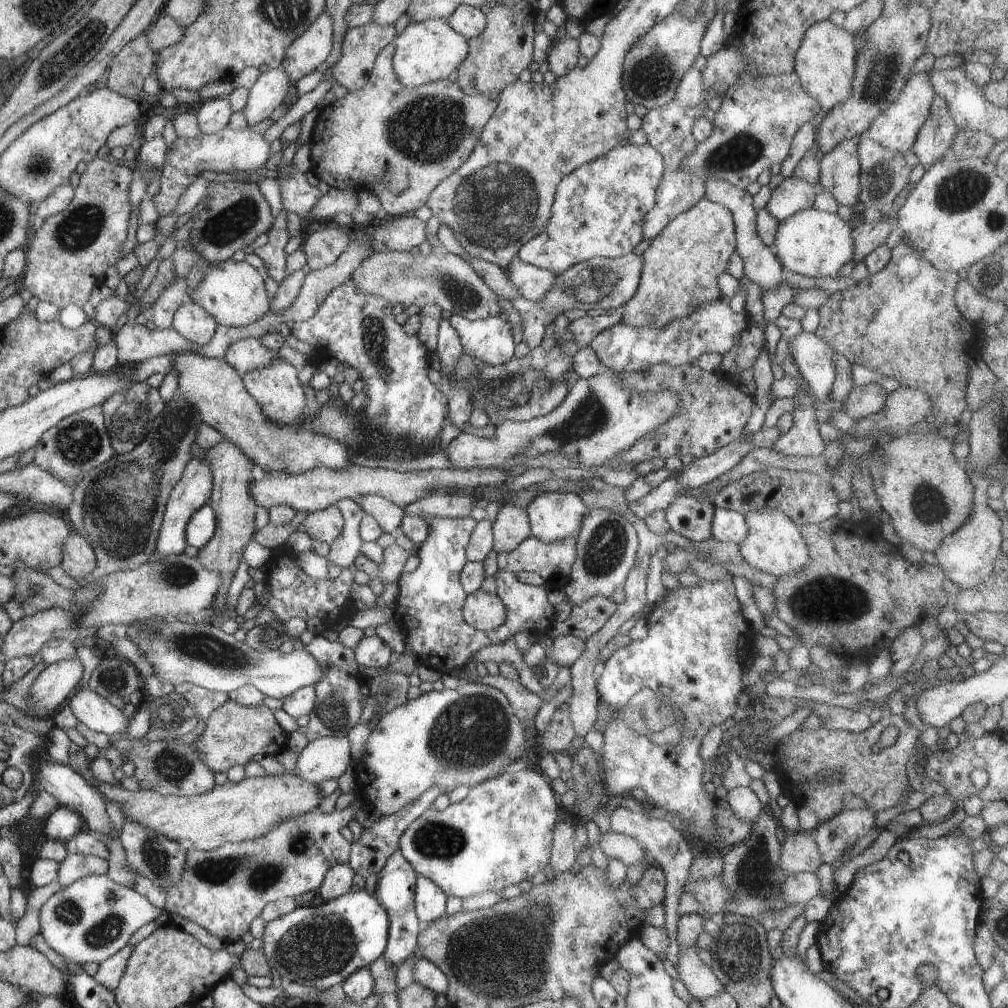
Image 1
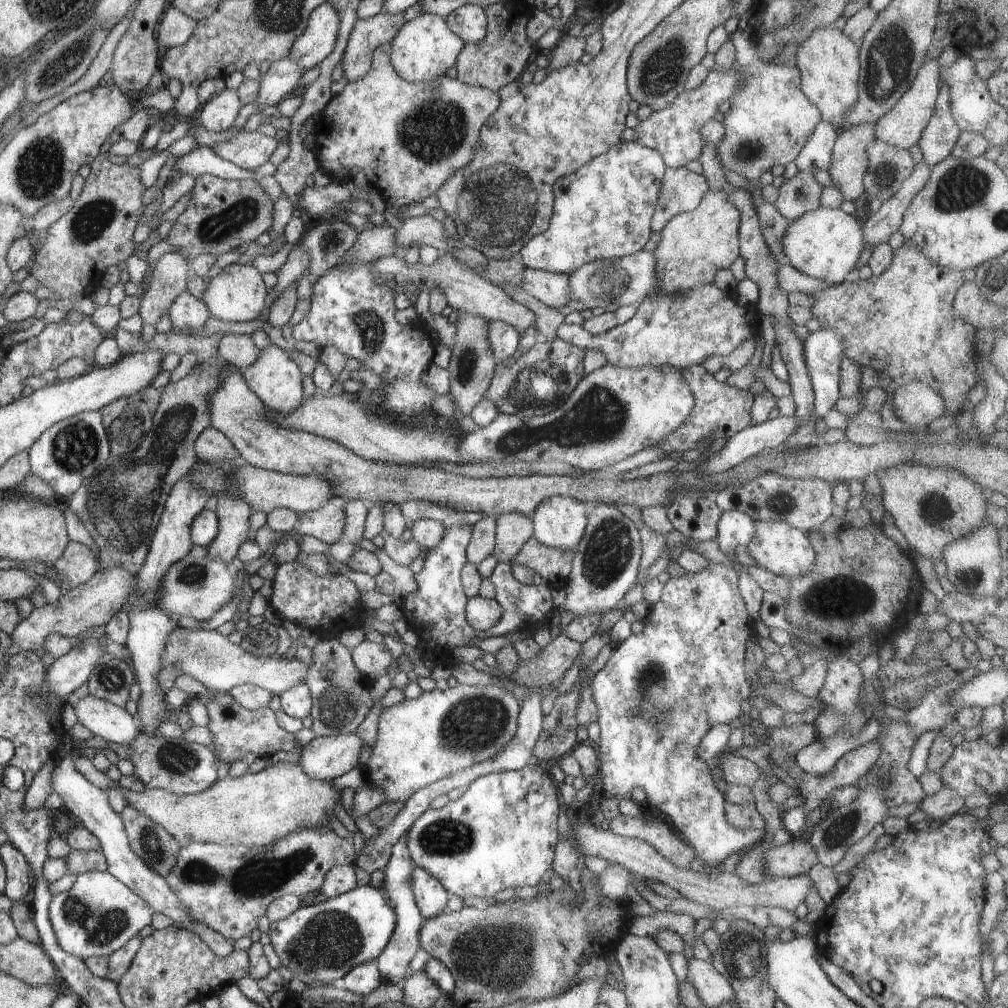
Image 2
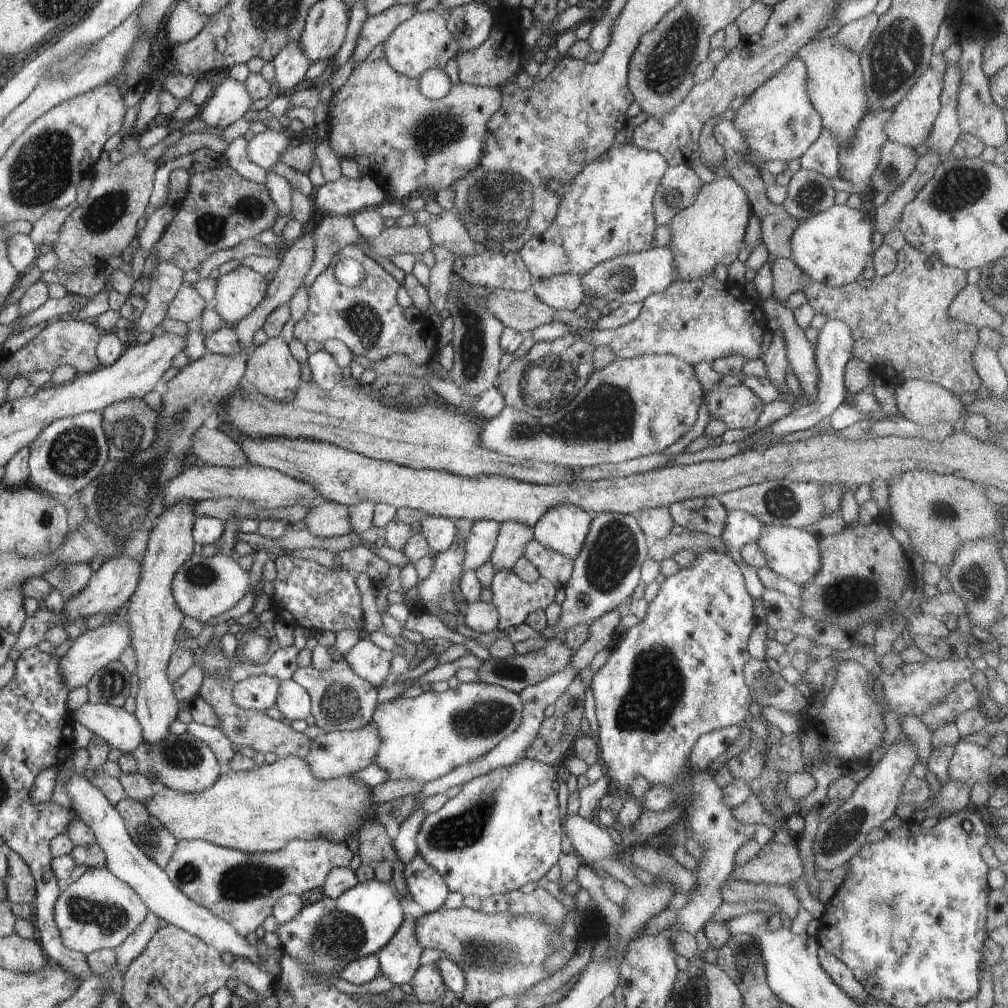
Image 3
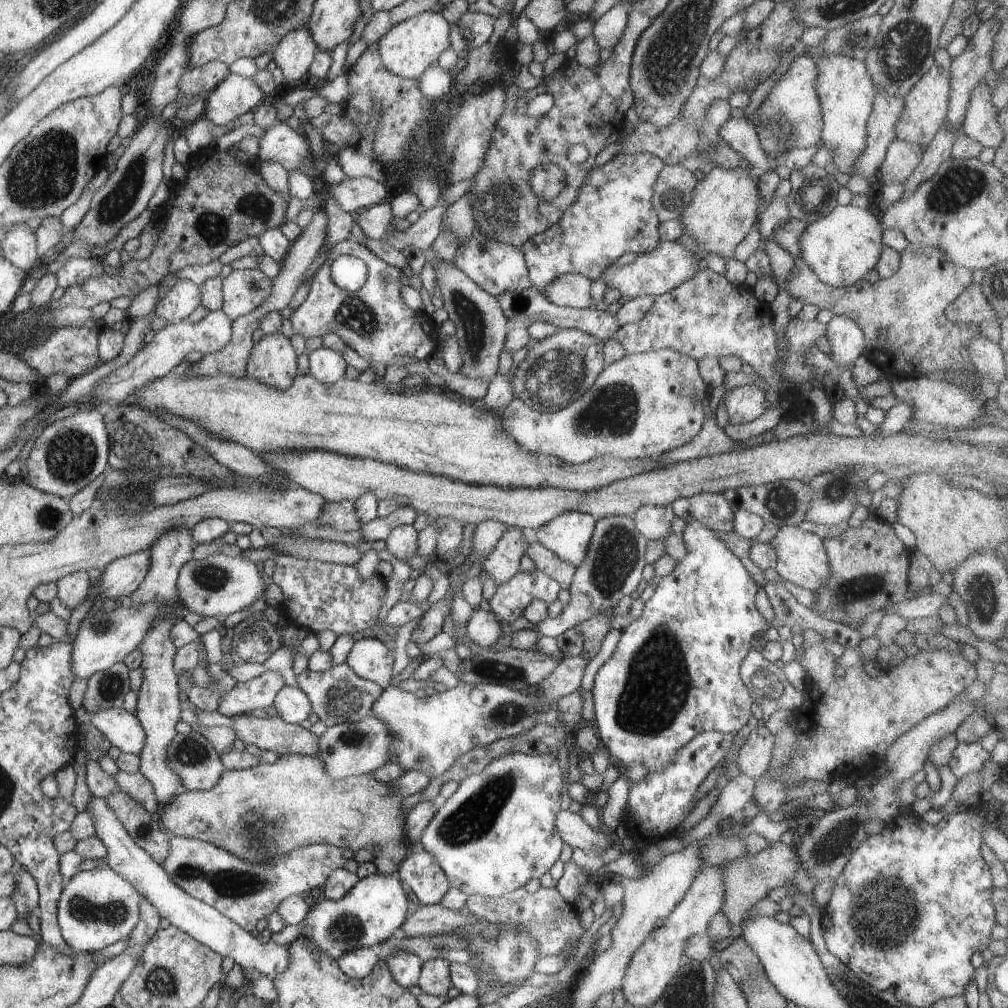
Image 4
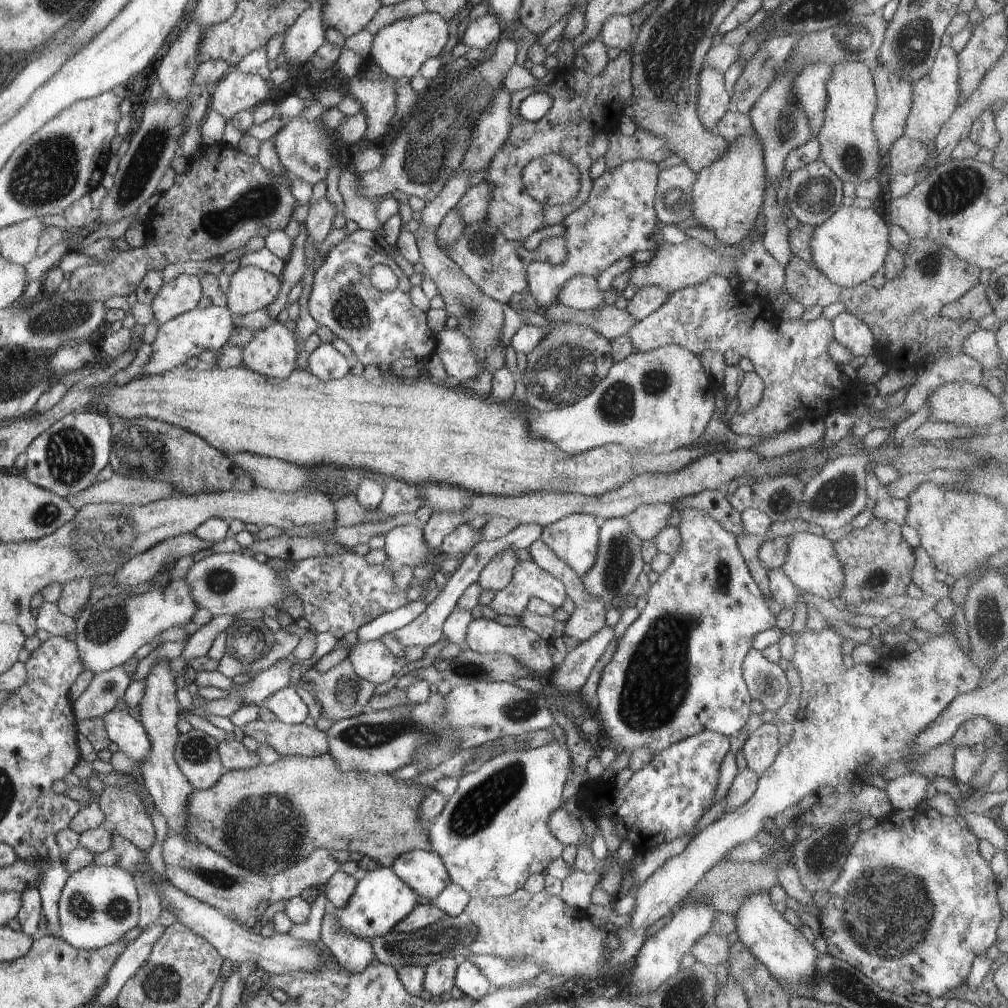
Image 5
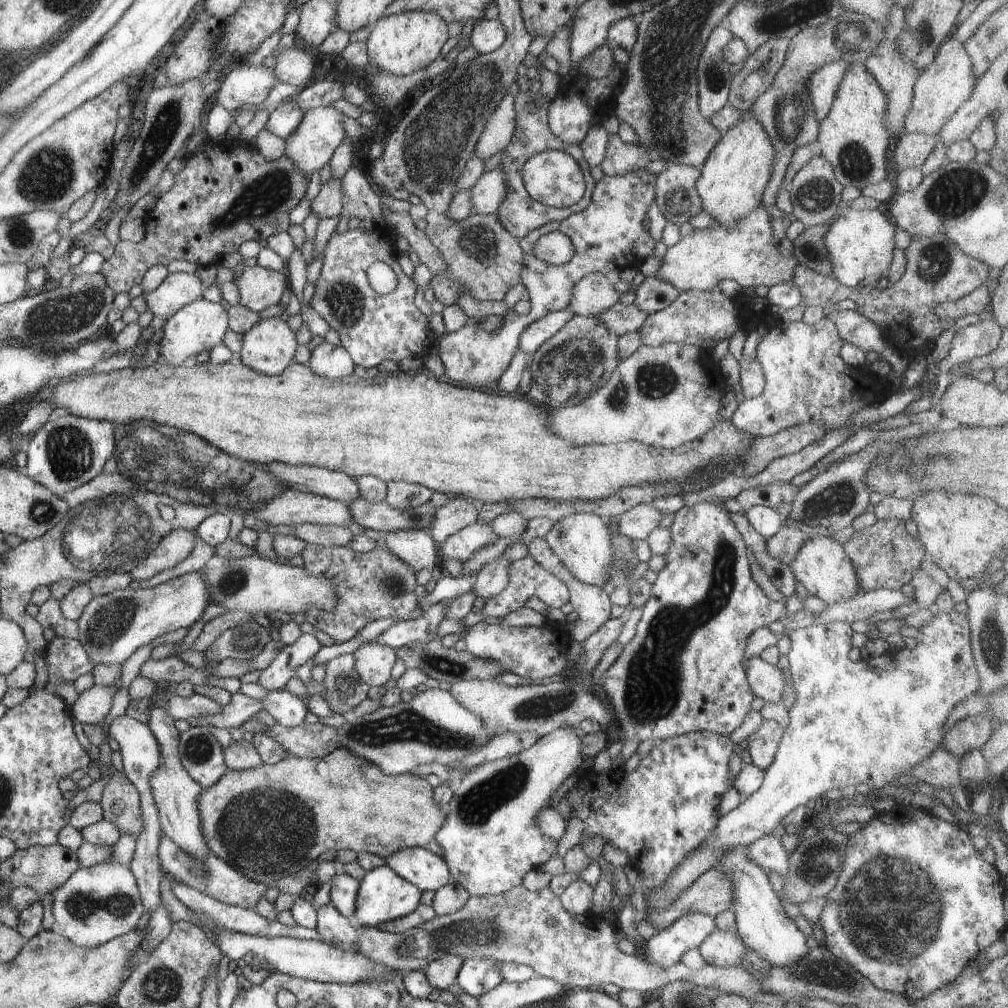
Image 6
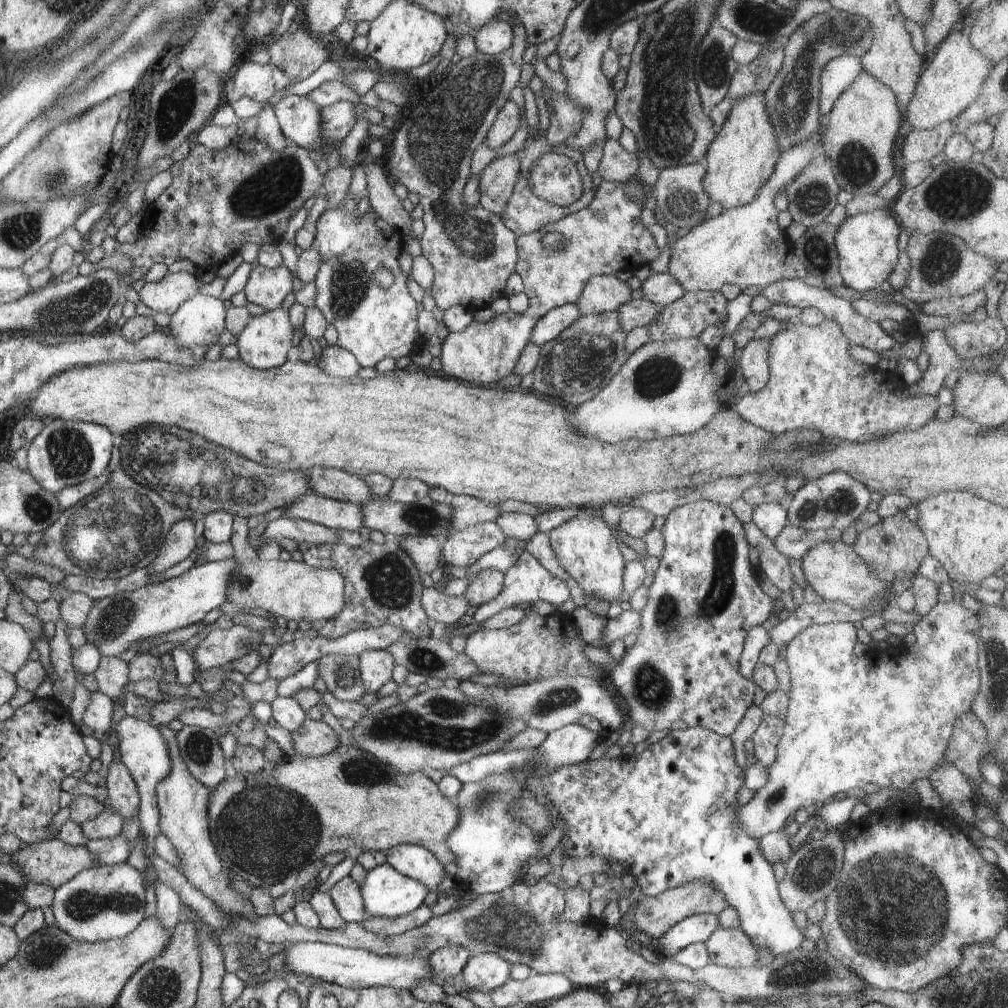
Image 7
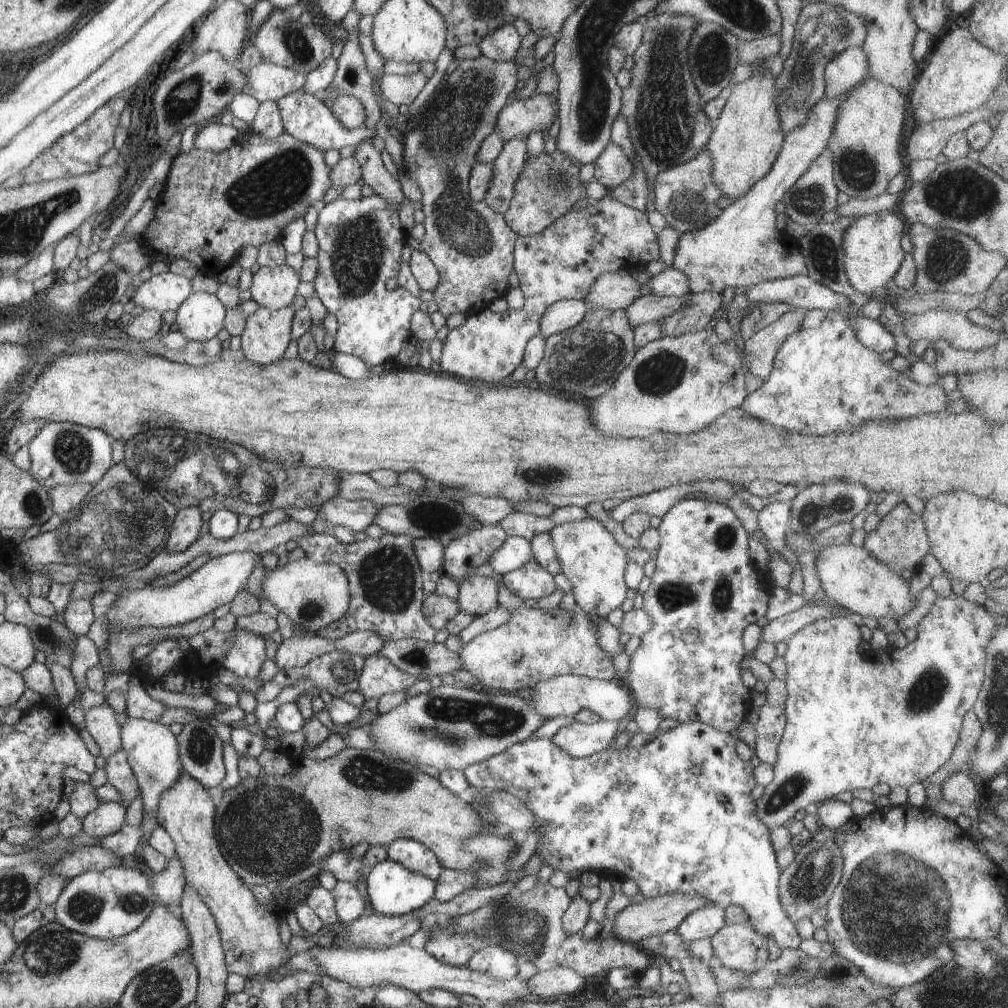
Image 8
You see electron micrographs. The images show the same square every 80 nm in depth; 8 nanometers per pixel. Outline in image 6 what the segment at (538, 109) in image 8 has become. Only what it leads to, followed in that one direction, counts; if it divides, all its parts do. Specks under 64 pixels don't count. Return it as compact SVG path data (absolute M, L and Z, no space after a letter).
M506 93L500 104L490 114L484 125L483 133L473 150L473 156L487 161L510 144L515 129L515 104L513 97Z

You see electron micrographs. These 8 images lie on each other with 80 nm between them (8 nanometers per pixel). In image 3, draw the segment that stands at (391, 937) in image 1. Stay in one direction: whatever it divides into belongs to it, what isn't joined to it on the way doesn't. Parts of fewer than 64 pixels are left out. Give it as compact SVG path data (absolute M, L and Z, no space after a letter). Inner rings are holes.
M423 808L420 811L414 811L405 819L399 827L396 838L391 842L398 860L405 866L417 855L417 840L419 826L427 815ZM406 915L396 934L376 954L379 960L379 972L389 978L394 985L409 983L420 968L423 948L415 933L416 919Z

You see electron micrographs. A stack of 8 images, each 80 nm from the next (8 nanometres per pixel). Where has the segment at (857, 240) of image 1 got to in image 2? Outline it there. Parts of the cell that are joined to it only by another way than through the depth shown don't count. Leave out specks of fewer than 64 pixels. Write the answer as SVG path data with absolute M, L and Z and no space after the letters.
M921 162L916 166L908 179L903 181L898 190L890 200L882 202L880 210L874 212L864 224L862 224L862 234L864 234L864 247L876 249L880 244L888 243L890 236L897 232L902 226L904 212L914 200L926 182L930 180L932 167L926 162Z

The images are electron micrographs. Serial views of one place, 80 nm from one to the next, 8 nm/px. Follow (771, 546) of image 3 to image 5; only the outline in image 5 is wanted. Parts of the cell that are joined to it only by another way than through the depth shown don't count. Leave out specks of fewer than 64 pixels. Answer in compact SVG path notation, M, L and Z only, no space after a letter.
M792 533L788 535L787 557L780 567L782 572L800 589L800 592L810 592L822 596L826 600L839 598L843 587L845 569L835 553L834 543L826 536L814 533Z

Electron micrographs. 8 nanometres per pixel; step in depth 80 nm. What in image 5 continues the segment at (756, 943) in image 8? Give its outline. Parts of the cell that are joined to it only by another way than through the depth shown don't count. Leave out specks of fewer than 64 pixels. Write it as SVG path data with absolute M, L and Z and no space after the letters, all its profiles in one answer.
M711 930L692 945L690 954L694 955L697 961L714 969L717 964L727 962L730 947L731 942L727 937L720 936Z

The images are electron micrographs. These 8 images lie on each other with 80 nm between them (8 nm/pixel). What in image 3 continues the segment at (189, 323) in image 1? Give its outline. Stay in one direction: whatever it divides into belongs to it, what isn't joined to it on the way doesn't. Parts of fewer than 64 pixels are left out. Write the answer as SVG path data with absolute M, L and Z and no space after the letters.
M184 284L170 303L167 310L167 318L182 320L188 324L198 320L207 310L206 301L198 294L192 284Z

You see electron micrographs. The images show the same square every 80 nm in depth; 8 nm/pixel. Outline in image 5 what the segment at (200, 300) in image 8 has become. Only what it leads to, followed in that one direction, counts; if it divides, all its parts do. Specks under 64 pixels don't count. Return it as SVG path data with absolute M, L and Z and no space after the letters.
M210 305L201 309L197 306L188 313L182 313L172 321L159 325L157 335L152 342L152 355L146 362L136 378L147 377L148 375L162 375L177 366L184 365L188 358L198 357L204 350L218 352L230 340L232 330L235 328L234 314L228 307Z

